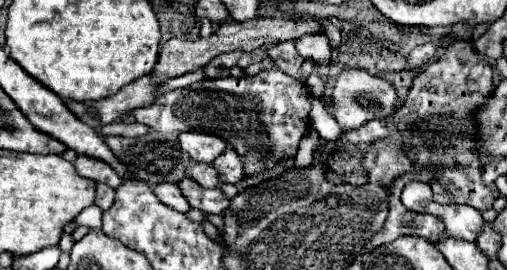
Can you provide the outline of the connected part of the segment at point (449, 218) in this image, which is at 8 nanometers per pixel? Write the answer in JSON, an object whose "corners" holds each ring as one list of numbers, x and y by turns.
{"corners":[[430,198,426,200,426,208,422,208,422,212,430,212,434,216,438,216,444,222,444,236,452,236,452,238,460,238,460,240,476,240,476,234,480,232,484,220,482,214,472,208,472,206,460,206,460,204,450,204,450,206,442,206,432,202]]}

